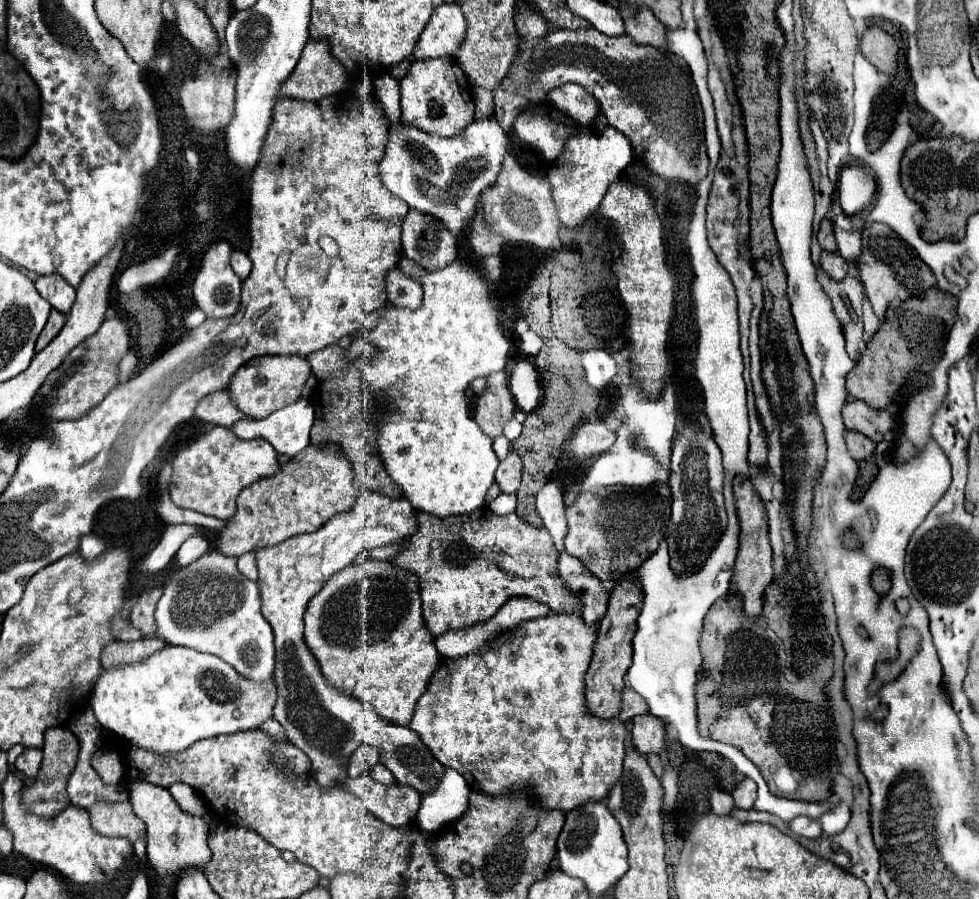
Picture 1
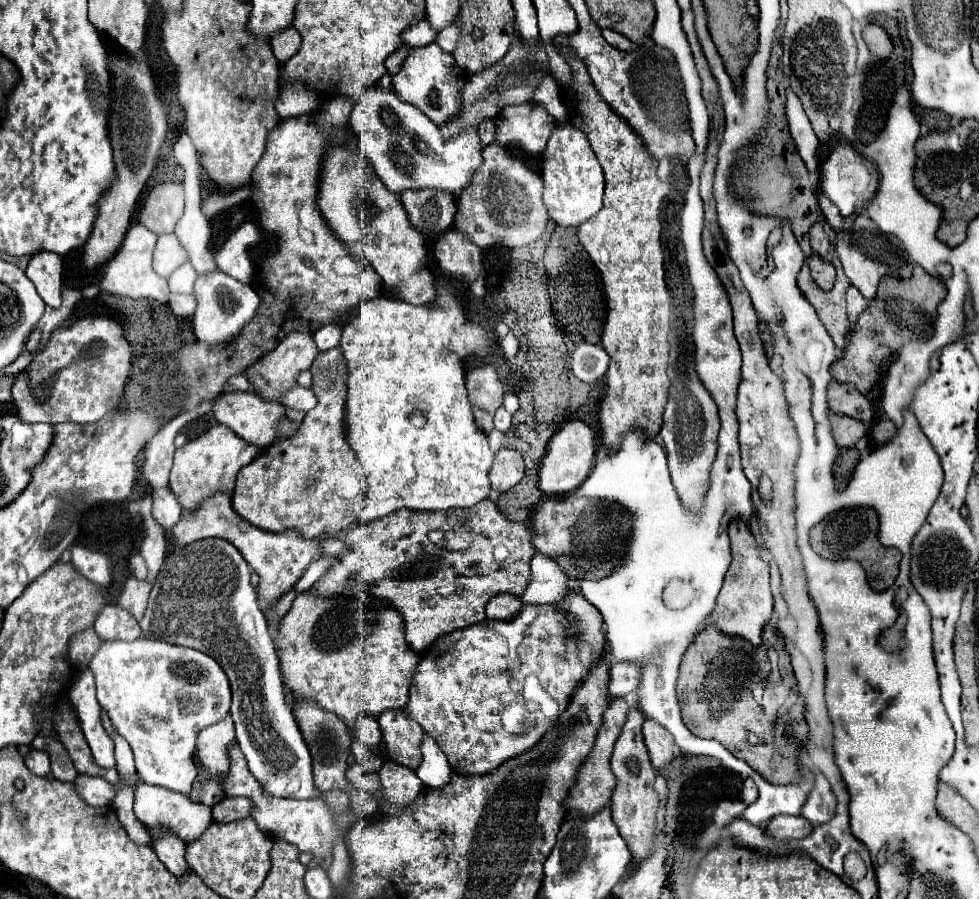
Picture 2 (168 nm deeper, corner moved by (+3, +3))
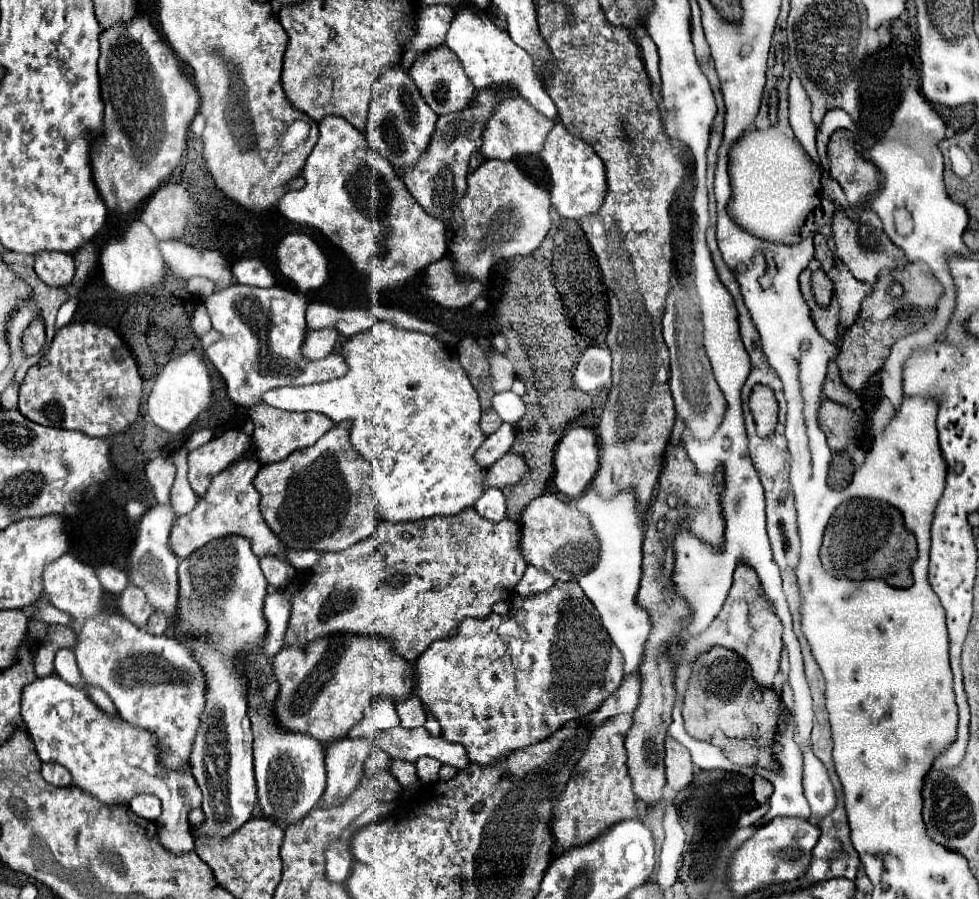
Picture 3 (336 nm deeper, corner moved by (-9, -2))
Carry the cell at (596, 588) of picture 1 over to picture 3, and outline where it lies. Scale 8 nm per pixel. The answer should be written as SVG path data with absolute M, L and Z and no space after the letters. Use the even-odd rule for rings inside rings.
M528 566L524 578L516 586L516 594L520 596L542 594L542 592L548 592L554 584L556 584L556 578L552 578L552 574L544 574L544 570L536 570L534 566Z

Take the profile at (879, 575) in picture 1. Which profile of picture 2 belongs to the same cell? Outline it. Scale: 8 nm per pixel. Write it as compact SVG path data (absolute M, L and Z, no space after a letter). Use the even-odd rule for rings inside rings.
M850 507L850 509L840 509L836 513L830 513L824 521L820 521L810 531L810 545L824 559L830 559L830 561L854 559L854 561L858 561L868 575L868 583L876 591L886 591L888 587L894 585L894 579L898 575L898 565L902 559L902 553L898 549L884 547L880 543L878 513L870 507Z

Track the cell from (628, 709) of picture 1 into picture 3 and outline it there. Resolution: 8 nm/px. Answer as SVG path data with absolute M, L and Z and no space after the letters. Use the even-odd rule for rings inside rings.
M618 714L608 718L604 726L596 728L584 756L576 764L572 778L558 798L554 808L554 854L560 854L572 846L586 844L608 830L612 824L624 818L638 818L640 810L632 792L632 782L626 772L626 748L624 738L632 726L632 714Z

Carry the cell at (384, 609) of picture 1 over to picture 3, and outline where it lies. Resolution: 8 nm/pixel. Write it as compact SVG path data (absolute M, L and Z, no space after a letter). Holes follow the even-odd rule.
M330 634L328 638L318 638L316 642L310 642L308 646L304 646L304 650L300 650L300 646L284 646L274 658L274 676L280 682L280 696L278 696L278 702L276 702L278 722L284 728L290 728L290 730L296 730L296 732L308 732L320 742L340 740L340 738L348 736L348 732L362 720L366 708L372 704L372 700L376 696L386 696L386 698L390 698L394 702L408 698L410 688L412 688L412 670L414 670L412 662L408 662L406 658L400 658L400 654L396 654L396 650L392 650L392 642L388 642L386 638L360 638L360 634Z

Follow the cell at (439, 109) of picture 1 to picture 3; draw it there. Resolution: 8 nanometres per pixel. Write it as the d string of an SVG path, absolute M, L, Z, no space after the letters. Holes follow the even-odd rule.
M438 46L434 50L424 52L422 56L418 56L414 66L408 70L408 74L412 76L412 80L418 86L422 98L426 100L426 104L438 116L468 108L470 102L472 102L472 96L476 92L476 88L472 86L472 82L466 76L466 72L462 70L462 62L452 54L452 50L448 50L448 46Z

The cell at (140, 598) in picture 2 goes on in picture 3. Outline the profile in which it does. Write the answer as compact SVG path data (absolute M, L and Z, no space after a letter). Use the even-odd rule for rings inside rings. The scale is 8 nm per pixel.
M128 584L126 590L120 594L118 608L136 626L146 626L150 614L154 612L144 590L140 590L138 586L132 586L132 584Z

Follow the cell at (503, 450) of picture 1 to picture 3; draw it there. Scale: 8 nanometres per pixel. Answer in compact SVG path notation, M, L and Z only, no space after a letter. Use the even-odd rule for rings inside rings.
M502 424L494 434L490 434L480 450L476 452L476 462L482 466L492 466L496 460L500 460L504 454L510 452L510 446L514 442L514 428L510 424Z

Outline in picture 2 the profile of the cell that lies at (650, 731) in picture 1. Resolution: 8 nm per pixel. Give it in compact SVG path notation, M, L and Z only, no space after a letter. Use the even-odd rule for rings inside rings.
M646 719L642 733L644 733L644 743L648 747L654 771L660 773L674 759L672 735L662 725L656 725L656 721L652 719Z

